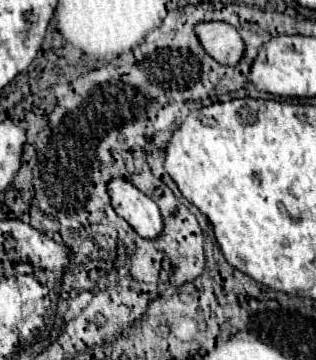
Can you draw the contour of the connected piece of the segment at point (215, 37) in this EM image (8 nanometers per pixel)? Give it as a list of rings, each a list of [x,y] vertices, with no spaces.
[[[200,22],[194,34],[200,38],[202,48],[220,64],[238,64],[244,54],[244,42],[238,30],[226,22]]]

